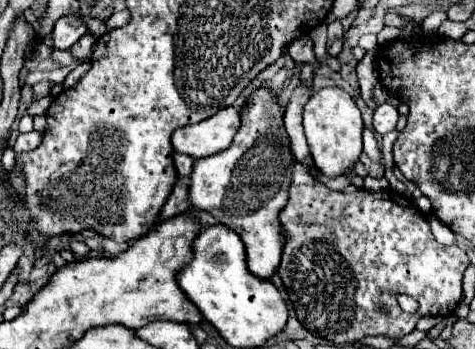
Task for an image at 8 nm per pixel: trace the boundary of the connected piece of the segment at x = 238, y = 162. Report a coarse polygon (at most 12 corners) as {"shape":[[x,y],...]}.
{"shape":[[260,85],[232,145],[196,159],[190,203],[280,265],[292,181],[284,107]]}

